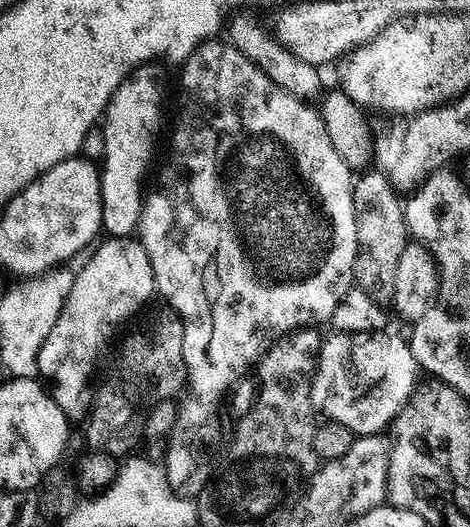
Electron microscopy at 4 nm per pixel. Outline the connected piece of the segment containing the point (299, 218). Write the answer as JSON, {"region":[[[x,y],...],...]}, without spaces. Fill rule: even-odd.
{"region":[[[210,39],[201,42],[196,51],[180,66],[181,72],[181,106],[177,109],[177,122],[173,125],[173,134],[169,137],[169,166],[165,177],[157,189],[144,194],[141,203],[141,222],[137,233],[141,246],[151,259],[151,271],[156,278],[156,292],[166,306],[181,316],[183,323],[183,363],[185,364],[185,381],[189,385],[190,405],[178,408],[175,427],[167,438],[169,450],[163,460],[167,483],[175,495],[196,499],[205,490],[205,484],[215,473],[213,456],[217,453],[217,444],[221,437],[217,434],[217,404],[225,397],[225,392],[248,371],[256,366],[265,356],[270,345],[294,329],[321,327],[321,324],[332,318],[335,307],[347,291],[354,288],[353,268],[357,258],[357,220],[353,202],[354,170],[343,163],[343,155],[335,151],[333,133],[325,125],[320,112],[312,104],[287,95],[279,83],[271,83],[243,51],[239,51],[225,39]]]}

